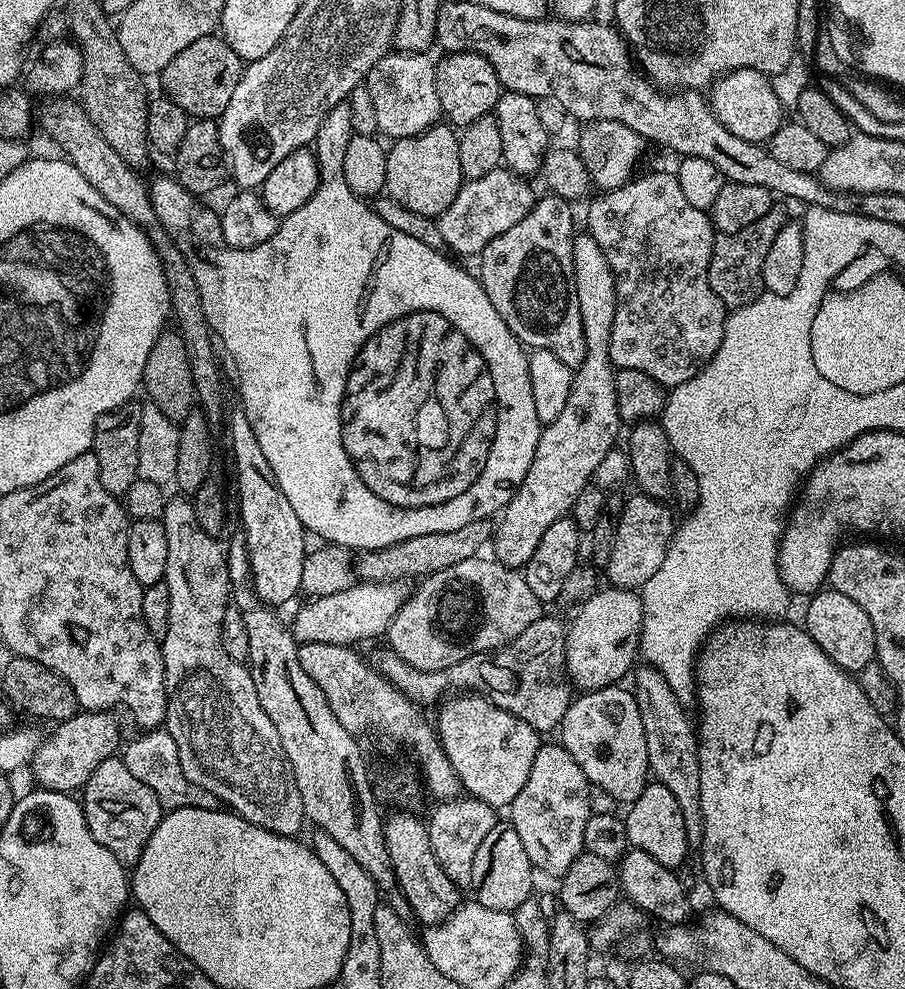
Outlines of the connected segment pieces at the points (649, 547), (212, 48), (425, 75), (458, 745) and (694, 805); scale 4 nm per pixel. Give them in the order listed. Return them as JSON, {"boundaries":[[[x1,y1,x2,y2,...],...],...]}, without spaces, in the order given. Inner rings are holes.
{"boundaries":[[[635,494,621,507,616,520,614,546,610,550,607,583,613,588,630,588,639,590,651,576,662,566,662,558,666,558,668,543,672,541,674,520,673,509,663,500,655,500,653,496]],[[213,34,206,38,198,38,198,42,190,42,174,62,170,62,163,70,163,95,169,100,178,102,188,112,189,117,202,120,219,118,230,103,234,90,242,78,245,61,240,60,219,35]],[[389,51,377,64,368,71,366,87,370,90,370,98,374,98,374,116,376,127,381,133,392,136,393,141,401,140,414,134,422,134,427,128,432,128,441,119,442,113,438,102,436,89,435,59,431,60,428,52]],[[452,694,439,705,440,717,434,720,434,727,440,734,440,744,458,774,460,787,469,797,486,802,497,810,507,809,518,798,526,778,530,778,530,766,534,766,534,754,538,754,542,743,541,733,531,728,521,718,500,709,487,696,475,694]],[[640,666,635,669,634,695,642,714,642,726,646,730,646,754,648,770,655,783,666,786,682,810,682,822,686,822,686,838,689,845,699,846,704,837,704,823,700,809,700,767,698,766,697,729,688,721,685,705,670,690,670,682,662,678,656,668]]]}

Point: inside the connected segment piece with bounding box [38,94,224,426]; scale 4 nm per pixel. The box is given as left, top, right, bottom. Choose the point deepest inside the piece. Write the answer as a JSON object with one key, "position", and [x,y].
{"position":[65,121]}

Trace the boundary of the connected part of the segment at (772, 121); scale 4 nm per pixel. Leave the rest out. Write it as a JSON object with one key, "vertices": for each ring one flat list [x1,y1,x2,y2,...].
{"vertices":[[739,68,713,80,710,85,710,107,718,122,722,122,730,134,738,134,738,138,746,138,746,142,755,144,767,142,786,122,786,105,773,90,772,80,753,68]]}

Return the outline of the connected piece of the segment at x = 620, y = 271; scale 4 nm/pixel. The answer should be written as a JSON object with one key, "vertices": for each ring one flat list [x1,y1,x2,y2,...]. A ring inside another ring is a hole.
{"vertices":[[671,171,650,172,646,176,639,176,629,180,620,188,614,188,600,194,600,197,588,208,586,230,594,238,594,242,598,242,602,254,606,254,606,262,610,262,610,270,614,270,616,275,618,314,614,314,614,330,610,334,610,342,608,343,608,353,613,365,617,369,642,370,653,376,659,384,675,386,686,382,694,374,698,374,706,361,718,350,718,346,722,346,726,309,724,303,718,298,716,289,712,288,708,281,714,229,708,212,698,210,698,206,690,206,689,200,682,195,682,186,678,186,678,178]]}

